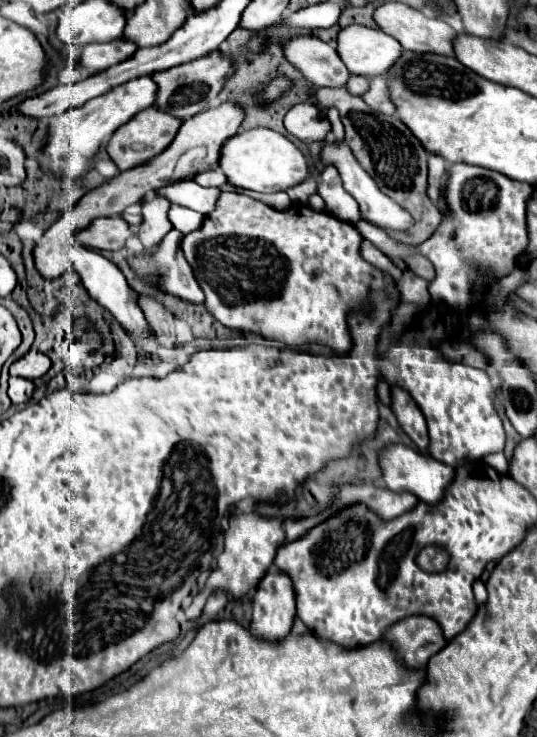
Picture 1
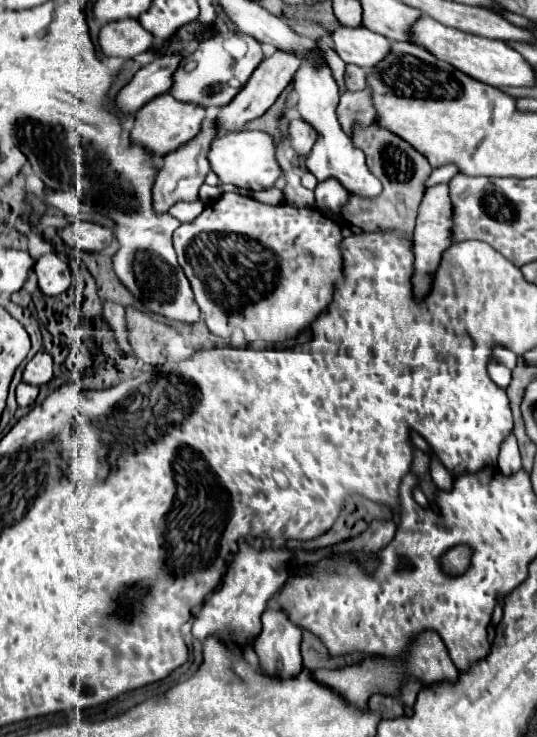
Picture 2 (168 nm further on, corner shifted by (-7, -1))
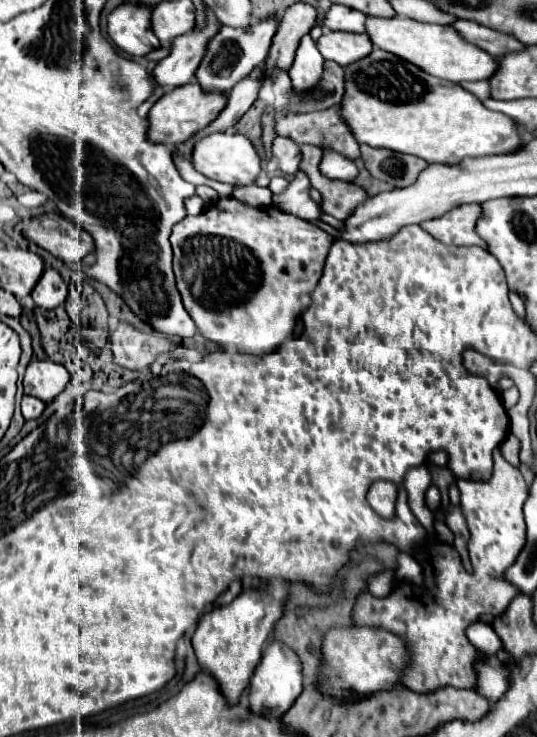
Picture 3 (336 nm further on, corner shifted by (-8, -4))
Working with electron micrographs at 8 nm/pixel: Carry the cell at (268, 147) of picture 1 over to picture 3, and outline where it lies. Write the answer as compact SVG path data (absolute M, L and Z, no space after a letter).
M209 134L195 144L193 166L211 180L225 182L231 186L249 186L257 180L261 172L261 158L255 144L243 134Z

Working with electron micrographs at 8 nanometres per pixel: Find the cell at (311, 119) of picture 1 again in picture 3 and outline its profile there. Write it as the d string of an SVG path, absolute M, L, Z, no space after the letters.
M277 136L273 140L273 156L279 158L279 168L287 174L295 174L301 164L301 146L287 136Z

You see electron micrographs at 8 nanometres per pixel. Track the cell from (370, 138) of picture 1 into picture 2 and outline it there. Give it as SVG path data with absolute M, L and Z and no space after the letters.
M372 123L366 129L356 125L352 141L356 147L360 147L364 151L366 165L368 165L370 173L382 181L384 191L376 199L360 199L360 197L352 195L352 199L348 199L348 203L342 207L340 217L344 221L360 227L362 231L400 229L410 235L414 231L416 209L424 195L424 181L428 179L428 175L432 171L428 159L422 153L418 153L414 147L408 147L408 143L404 139L378 127L376 123Z

